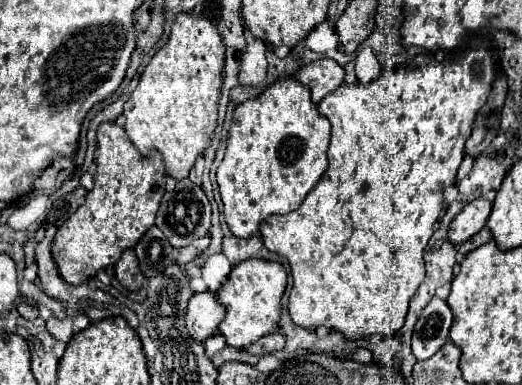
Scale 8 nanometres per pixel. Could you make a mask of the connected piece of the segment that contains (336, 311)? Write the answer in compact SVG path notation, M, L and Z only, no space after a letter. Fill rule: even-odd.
M474 34L466 40L466 44L462 48L446 54L446 60L442 60L442 62L438 62L432 54L416 54L408 64L404 64L388 74L382 74L380 78L376 78L368 84L360 84L360 82L342 84L340 88L336 88L334 92L324 96L324 100L318 104L318 108L320 108L320 114L326 116L332 124L332 136L330 136L330 144L328 144L330 166L328 166L326 174L322 176L322 180L310 190L310 194L306 196L306 200L302 202L300 208L296 208L294 212L286 214L286 216L272 214L270 218L266 218L260 224L260 234L262 234L262 242L266 244L266 248L286 256L290 262L294 284L292 284L292 292L288 298L288 310L290 310L292 320L298 326L304 326L304 328L328 326L330 330L342 332L346 338L364 338L370 334L394 336L396 330L402 328L402 322L408 312L408 302L424 280L422 252L424 252L430 236L434 234L434 224L444 208L442 188L452 186L456 182L456 170L464 158L464 144L470 138L472 122L474 122L478 110L486 104L486 98L492 90L494 78L496 78L494 52L482 44L482 38L478 34Z

